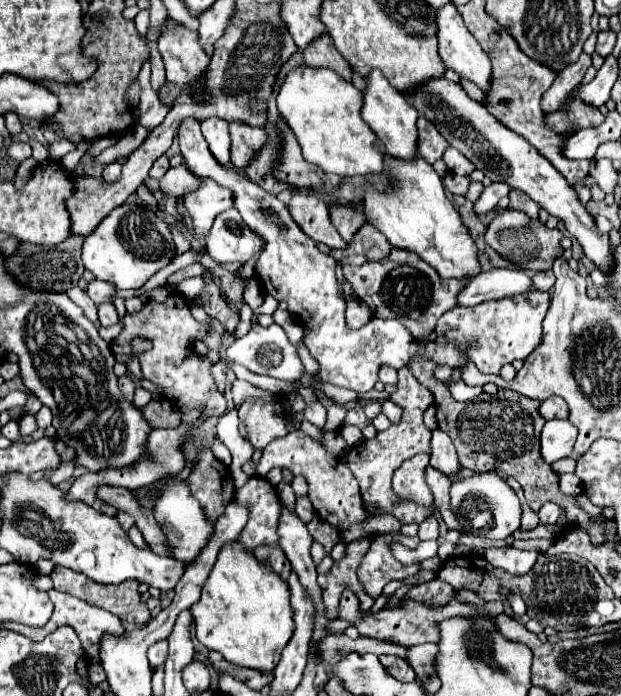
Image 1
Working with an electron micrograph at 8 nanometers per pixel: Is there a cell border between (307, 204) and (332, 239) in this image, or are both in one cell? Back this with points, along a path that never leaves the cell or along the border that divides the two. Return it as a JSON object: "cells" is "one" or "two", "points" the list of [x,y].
{"cells":"one","points":[[319,221]]}

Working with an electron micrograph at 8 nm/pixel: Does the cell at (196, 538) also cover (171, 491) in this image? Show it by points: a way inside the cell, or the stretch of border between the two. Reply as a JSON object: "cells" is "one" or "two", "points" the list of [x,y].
{"cells":"one","points":[[180,517]]}

